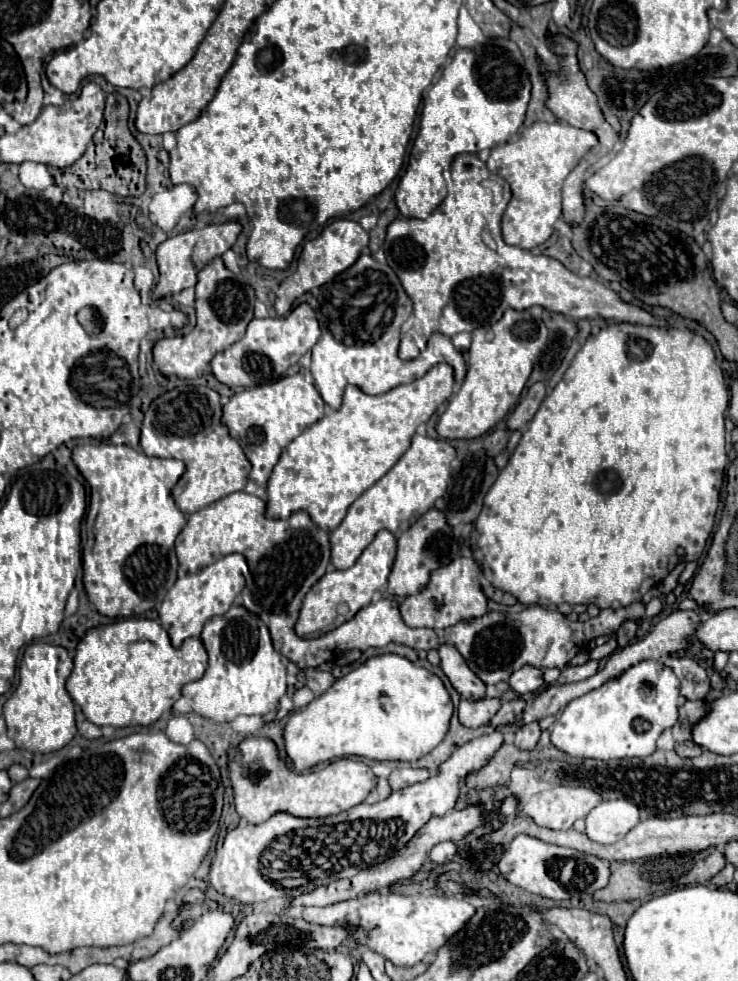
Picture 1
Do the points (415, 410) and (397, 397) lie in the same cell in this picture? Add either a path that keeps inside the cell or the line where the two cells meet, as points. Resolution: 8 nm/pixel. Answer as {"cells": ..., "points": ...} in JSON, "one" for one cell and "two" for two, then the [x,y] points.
{"cells":"one","points":[[420,406],[412,397]]}

